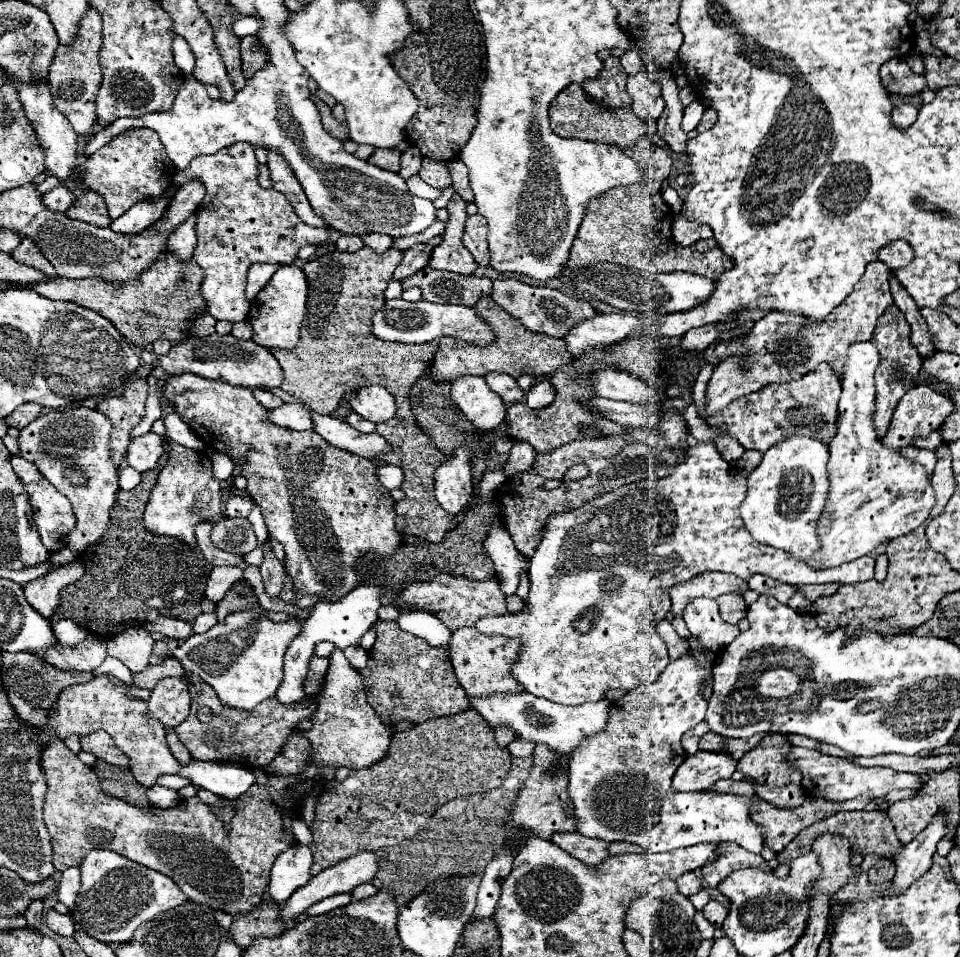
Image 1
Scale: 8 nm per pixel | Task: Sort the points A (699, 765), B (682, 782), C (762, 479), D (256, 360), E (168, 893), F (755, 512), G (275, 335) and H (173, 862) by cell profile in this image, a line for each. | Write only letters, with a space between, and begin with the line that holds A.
A B
C F
D
E
G
H

